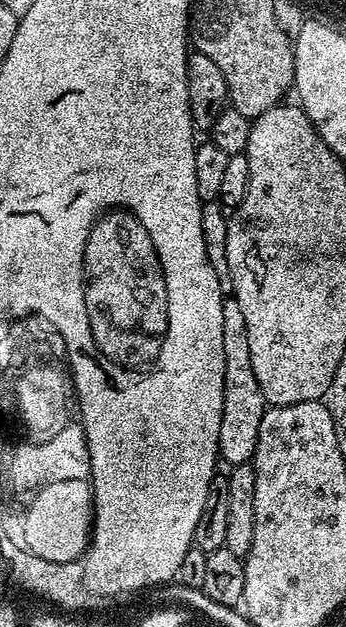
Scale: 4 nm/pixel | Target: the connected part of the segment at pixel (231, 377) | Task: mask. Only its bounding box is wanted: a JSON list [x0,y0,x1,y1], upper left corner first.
[219,298,266,465]

